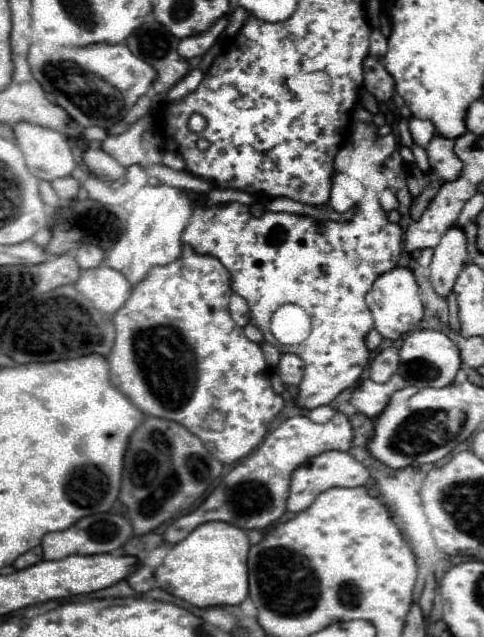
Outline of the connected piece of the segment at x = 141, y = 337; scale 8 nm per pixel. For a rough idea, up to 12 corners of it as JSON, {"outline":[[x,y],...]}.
{"outline":[[188,244],[114,314],[112,384],[222,464],[284,408]]}

